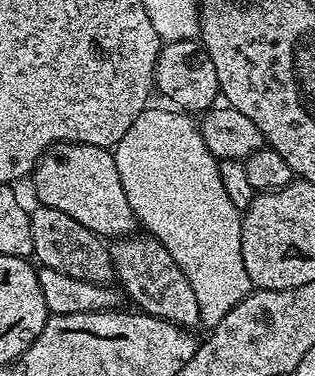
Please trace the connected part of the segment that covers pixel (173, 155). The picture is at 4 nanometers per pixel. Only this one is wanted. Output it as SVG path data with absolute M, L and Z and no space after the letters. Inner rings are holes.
M143 113L138 118L138 122L132 125L132 129L128 133L124 133L124 137L120 137L120 141L115 143L112 148L116 169L120 173L120 185L124 185L124 193L128 197L128 205L132 205L135 220L141 226L143 223L146 226L143 228L155 239L158 239L160 245L164 245L164 249L168 249L168 253L172 253L172 261L176 261L176 265L180 265L184 277L188 277L188 285L192 285L192 289L196 293L196 305L200 305L199 324L203 328L206 326L206 329L213 329L216 325L220 325L220 321L224 317L228 317L228 313L232 313L232 309L236 309L236 305L240 305L240 301L244 301L244 297L248 297L252 290L248 269L244 269L244 257L242 256L243 212L238 211L236 205L232 205L232 200L229 199L227 191L224 190L224 185L220 182L219 160L215 159L212 153L208 153L208 145L204 145L204 137L198 131L198 123L195 120L190 120L193 118L186 113L150 114Z

